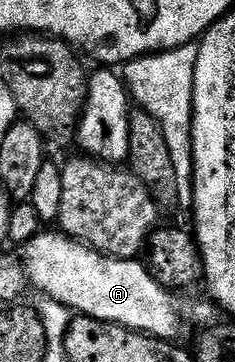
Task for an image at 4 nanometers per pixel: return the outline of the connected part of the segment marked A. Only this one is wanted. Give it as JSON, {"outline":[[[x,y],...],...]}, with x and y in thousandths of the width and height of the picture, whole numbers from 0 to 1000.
{"outline":[[[221,633],[191,635],[204,638],[191,649],[145,652],[106,677],[102,710],[94,707],[119,779],[140,796],[157,793],[174,804],[174,818],[247,831],[311,865],[379,870],[383,878],[438,892],[494,892],[506,903],[549,903],[557,914],[600,914],[651,936],[762,939],[762,925],[783,914],[783,870],[749,840],[753,818],[655,776],[626,735],[591,713],[485,715],[464,704],[430,704],[357,671],[332,671],[268,644],[213,635]]]}

